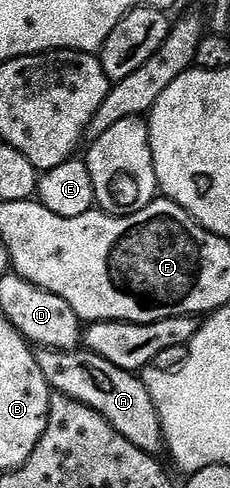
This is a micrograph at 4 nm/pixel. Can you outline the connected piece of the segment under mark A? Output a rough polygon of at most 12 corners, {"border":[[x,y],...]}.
{"border":[[86,349],[35,356],[52,392],[101,413],[125,441],[164,450],[136,372]]}

